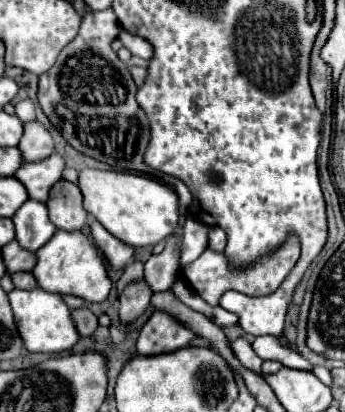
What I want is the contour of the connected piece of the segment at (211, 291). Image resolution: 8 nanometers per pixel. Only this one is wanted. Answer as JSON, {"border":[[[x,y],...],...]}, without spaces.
{"border":[[[291,237],[279,251],[275,251],[273,255],[261,259],[259,263],[249,265],[247,269],[233,270],[227,265],[227,259],[223,253],[205,249],[203,255],[199,259],[195,259],[193,263],[183,267],[183,275],[189,281],[189,285],[209,303],[209,305],[217,305],[221,293],[225,293],[227,289],[243,291],[249,296],[261,296],[272,293],[277,289],[277,285],[283,281],[285,271],[291,271],[291,267],[295,265],[295,261],[299,259],[299,241],[295,237]]]}

